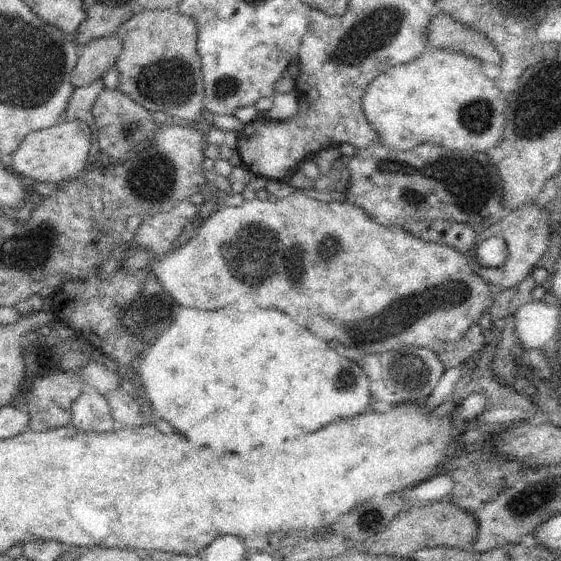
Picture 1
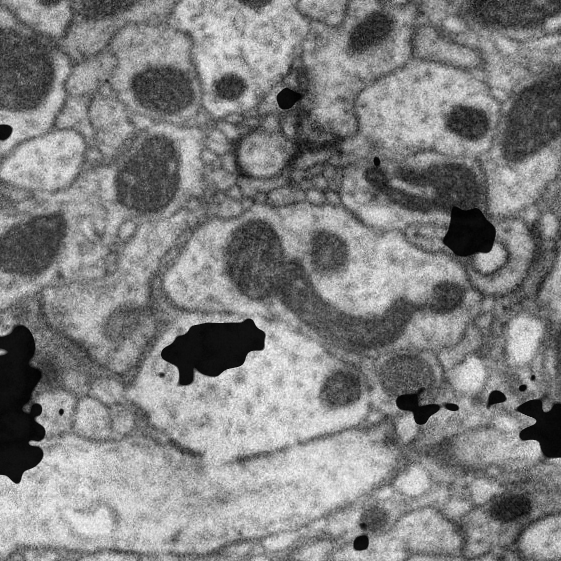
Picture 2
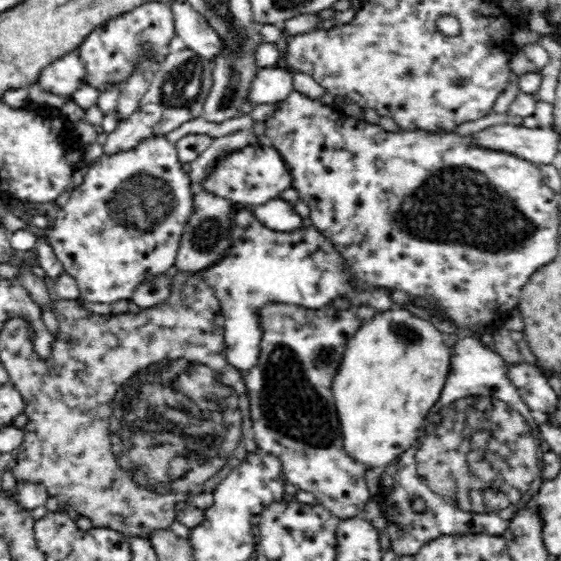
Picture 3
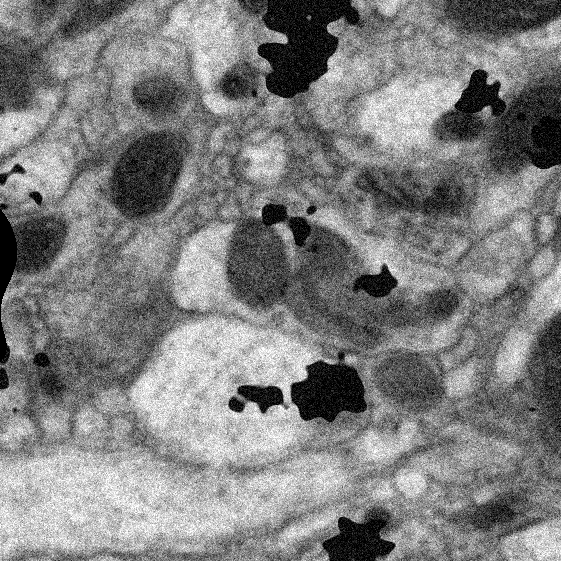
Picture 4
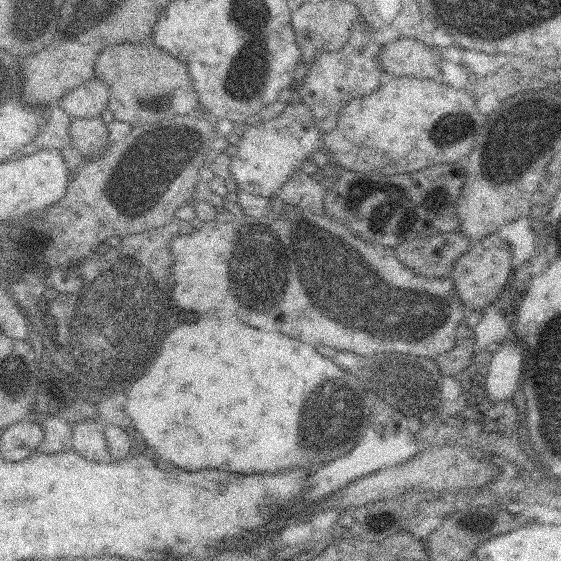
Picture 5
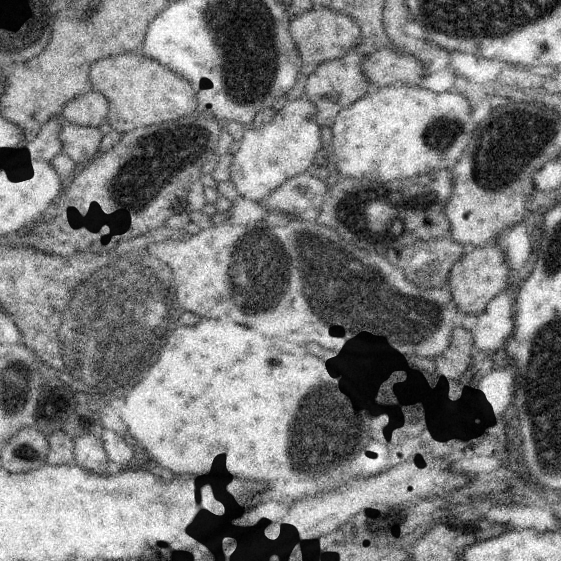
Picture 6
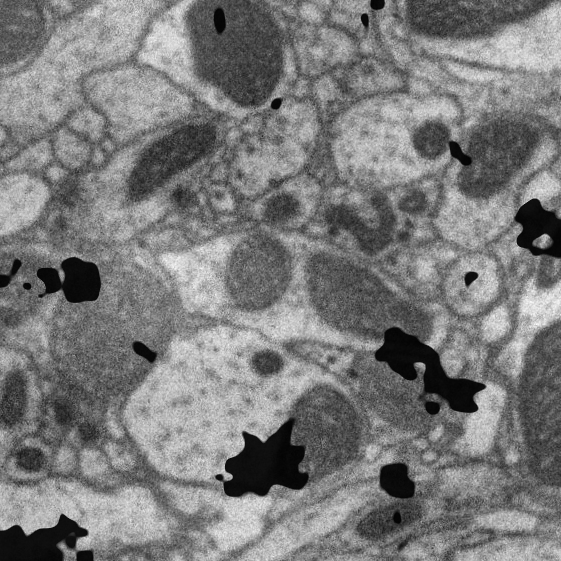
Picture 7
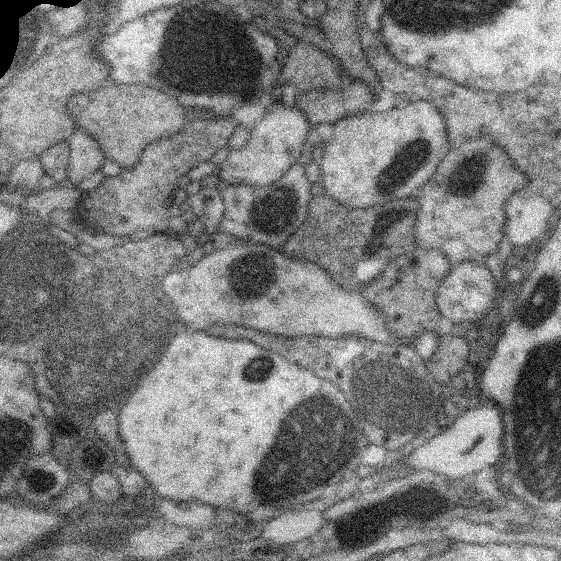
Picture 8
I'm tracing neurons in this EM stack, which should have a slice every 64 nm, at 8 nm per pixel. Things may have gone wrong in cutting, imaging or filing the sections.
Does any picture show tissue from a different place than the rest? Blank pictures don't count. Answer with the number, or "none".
3

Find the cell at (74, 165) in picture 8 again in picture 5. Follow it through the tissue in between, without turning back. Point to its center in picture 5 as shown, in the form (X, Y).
(87, 102)

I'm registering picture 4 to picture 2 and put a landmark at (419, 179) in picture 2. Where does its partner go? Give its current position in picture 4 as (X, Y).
(419, 179)

